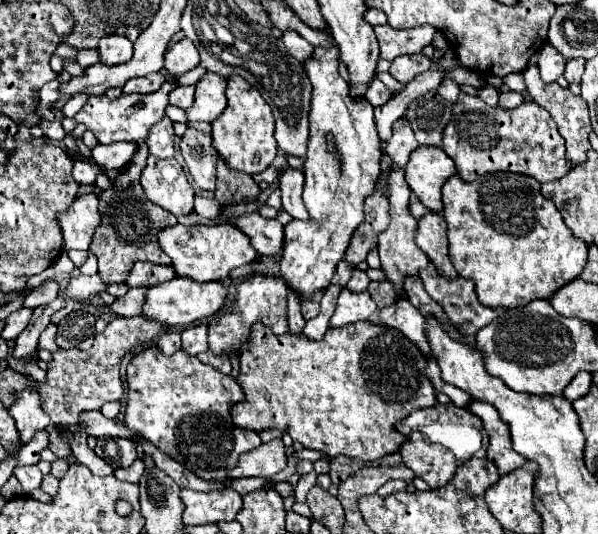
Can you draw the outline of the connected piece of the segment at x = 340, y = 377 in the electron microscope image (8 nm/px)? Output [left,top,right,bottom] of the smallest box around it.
[233,320,437,462]

